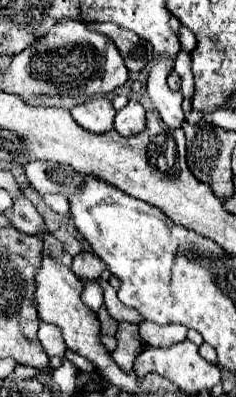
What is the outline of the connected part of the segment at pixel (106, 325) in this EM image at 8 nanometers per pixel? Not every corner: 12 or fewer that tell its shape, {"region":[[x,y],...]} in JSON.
{"region":[[101,309],[101,331],[115,335],[117,321]]}

